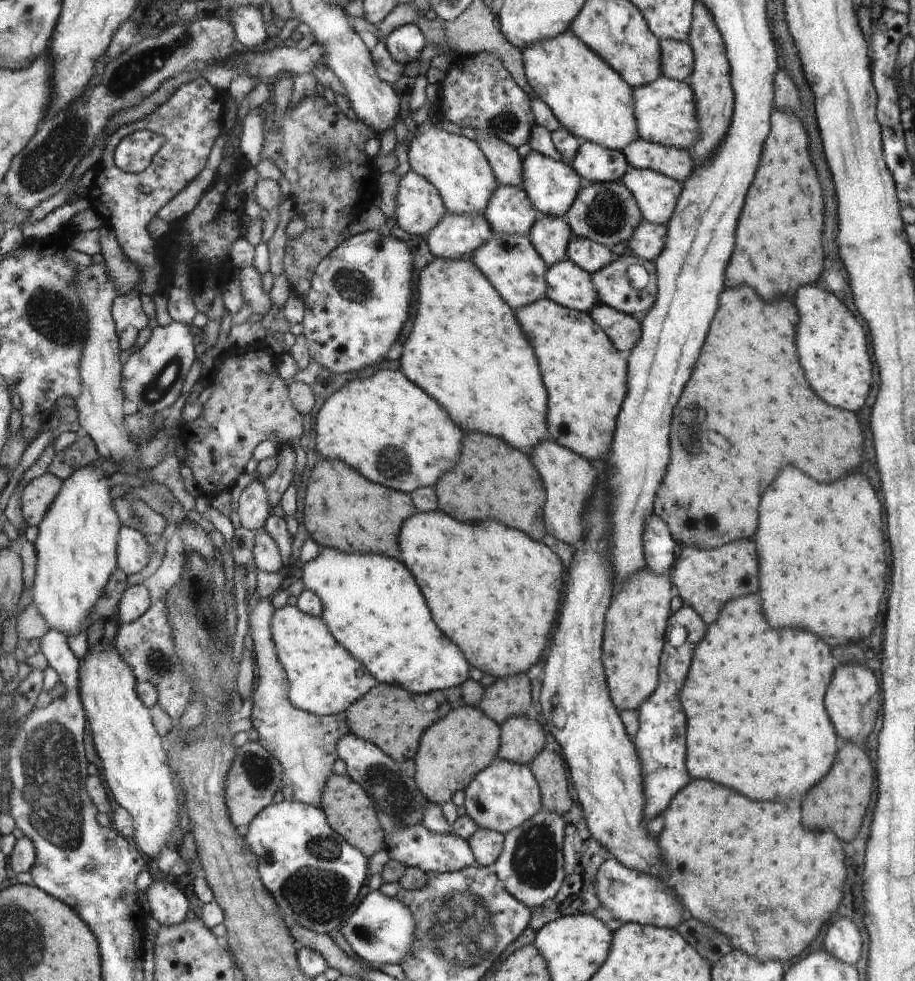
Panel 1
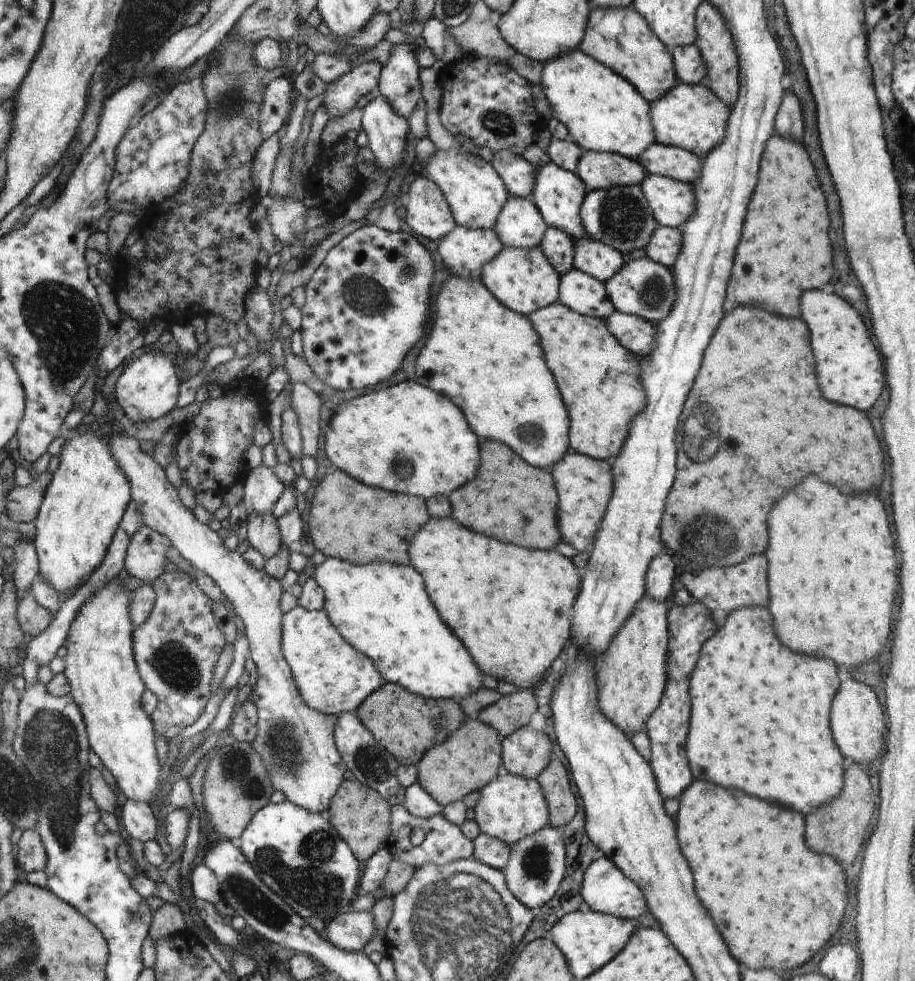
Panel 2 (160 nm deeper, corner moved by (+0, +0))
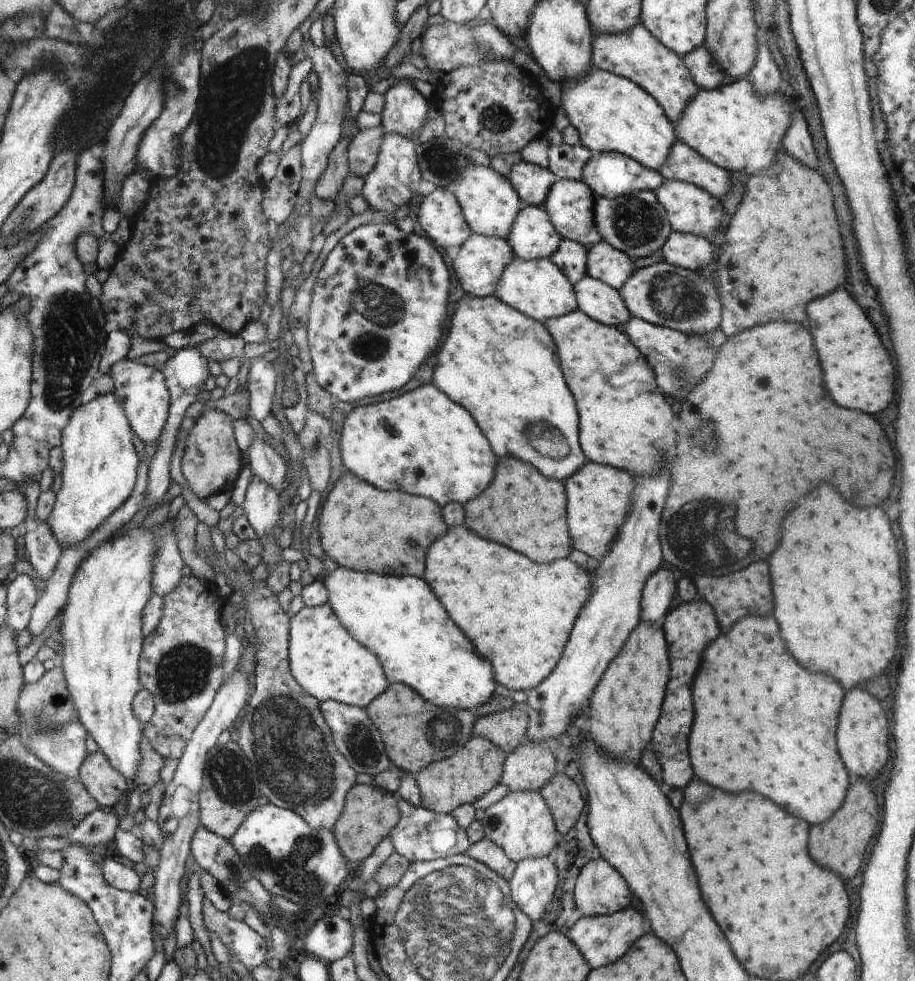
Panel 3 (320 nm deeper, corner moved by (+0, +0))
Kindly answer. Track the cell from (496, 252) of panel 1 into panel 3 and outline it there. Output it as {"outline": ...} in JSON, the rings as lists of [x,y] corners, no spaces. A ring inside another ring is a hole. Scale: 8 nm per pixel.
{"outline":[[[515,257],[505,270],[494,296],[543,324],[579,308],[574,284],[549,258],[526,260]]]}

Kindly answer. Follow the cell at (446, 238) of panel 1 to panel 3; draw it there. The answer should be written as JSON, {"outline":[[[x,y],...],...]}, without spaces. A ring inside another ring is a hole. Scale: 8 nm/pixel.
{"outline":[[[476,235],[461,247],[457,258],[453,260],[453,268],[466,294],[475,297],[491,297],[515,257],[515,251],[506,239]]]}

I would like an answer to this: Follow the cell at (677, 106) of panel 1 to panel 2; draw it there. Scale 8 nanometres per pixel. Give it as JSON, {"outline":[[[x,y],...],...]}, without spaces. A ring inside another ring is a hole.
{"outline":[[[679,82],[660,101],[650,104],[656,142],[661,145],[680,147],[704,158],[727,136],[731,108],[703,82],[698,85]]]}

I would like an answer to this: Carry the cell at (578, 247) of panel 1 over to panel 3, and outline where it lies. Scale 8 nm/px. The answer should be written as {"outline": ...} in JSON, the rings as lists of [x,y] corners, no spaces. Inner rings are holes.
{"outline":[[[599,242],[589,247],[589,265],[587,274],[596,280],[622,289],[634,273],[634,262],[624,251],[618,252],[610,243]]]}

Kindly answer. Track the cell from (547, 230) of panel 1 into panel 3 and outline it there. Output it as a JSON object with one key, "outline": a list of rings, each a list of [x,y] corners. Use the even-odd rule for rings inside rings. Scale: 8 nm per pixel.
{"outline":[[[563,239],[558,250],[549,258],[553,263],[573,283],[577,283],[584,275],[586,270],[586,248],[583,244],[578,244],[570,239]]]}

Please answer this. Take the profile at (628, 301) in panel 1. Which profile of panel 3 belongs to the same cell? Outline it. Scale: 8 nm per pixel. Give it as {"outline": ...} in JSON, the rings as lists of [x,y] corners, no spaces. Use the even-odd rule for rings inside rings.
{"outline":[[[666,261],[659,262],[632,273],[619,292],[632,316],[661,327],[704,336],[720,325],[720,294],[712,277],[706,278],[701,271],[684,269]]]}

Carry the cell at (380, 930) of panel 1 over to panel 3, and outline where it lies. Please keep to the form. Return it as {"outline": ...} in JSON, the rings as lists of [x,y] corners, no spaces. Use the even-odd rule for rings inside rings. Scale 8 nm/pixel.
{"outline":[[[338,913],[326,915],[316,922],[299,945],[303,946],[304,956],[329,964],[346,956],[353,947],[352,933],[352,925]]]}

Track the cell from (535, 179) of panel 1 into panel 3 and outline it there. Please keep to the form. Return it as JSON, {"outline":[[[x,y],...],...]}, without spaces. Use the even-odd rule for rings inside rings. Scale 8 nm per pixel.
{"outline":[[[558,178],[543,206],[550,215],[554,228],[559,231],[563,239],[580,242],[580,244],[589,247],[598,245],[602,240],[602,234],[600,234],[596,222],[595,195],[587,183],[581,180]]]}

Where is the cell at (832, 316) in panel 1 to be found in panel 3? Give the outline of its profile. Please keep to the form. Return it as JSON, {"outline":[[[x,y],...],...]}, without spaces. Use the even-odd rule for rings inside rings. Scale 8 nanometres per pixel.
{"outline":[[[840,288],[812,302],[812,306],[808,306],[808,314],[812,314],[810,330],[816,334],[816,346],[820,346],[824,382],[828,382],[828,392],[832,398],[846,408],[864,410],[868,414],[882,412],[894,396],[896,374],[890,356],[864,310],[844,288]]]}

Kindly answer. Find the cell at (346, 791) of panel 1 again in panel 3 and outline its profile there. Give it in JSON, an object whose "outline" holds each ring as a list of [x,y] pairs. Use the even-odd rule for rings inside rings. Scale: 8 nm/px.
{"outline":[[[356,783],[356,786],[351,786],[350,792],[347,793],[346,808],[332,830],[339,839],[344,858],[350,862],[362,862],[382,844],[384,838],[390,836],[402,816],[398,799],[396,794],[374,783],[370,785]]]}

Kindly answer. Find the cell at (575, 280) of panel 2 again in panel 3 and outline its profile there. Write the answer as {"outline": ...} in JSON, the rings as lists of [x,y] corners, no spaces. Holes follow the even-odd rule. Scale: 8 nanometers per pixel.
{"outline":[[[586,274],[574,284],[574,289],[579,309],[590,318],[620,329],[631,320],[631,311],[615,287]]]}

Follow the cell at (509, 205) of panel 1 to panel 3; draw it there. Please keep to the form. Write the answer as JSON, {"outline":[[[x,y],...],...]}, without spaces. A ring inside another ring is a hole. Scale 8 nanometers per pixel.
{"outline":[[[526,204],[507,238],[519,259],[550,258],[563,242],[543,205]]]}

